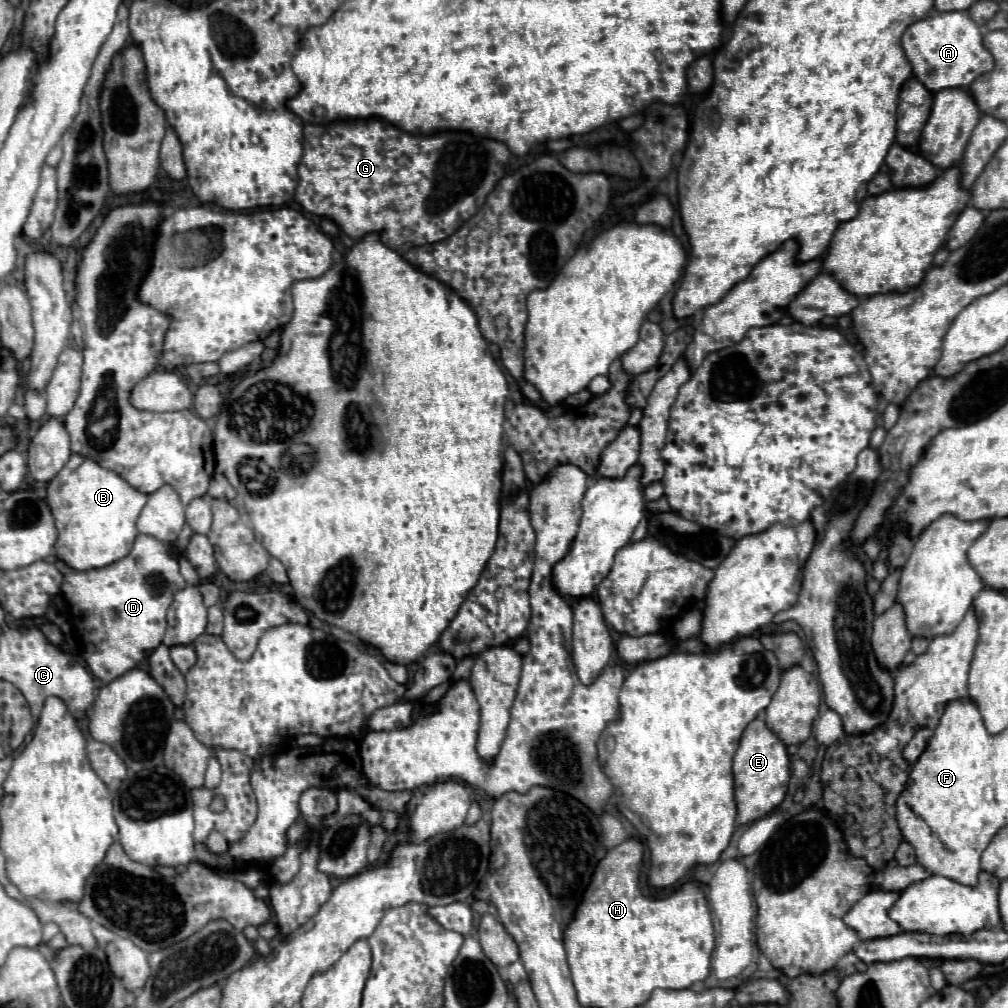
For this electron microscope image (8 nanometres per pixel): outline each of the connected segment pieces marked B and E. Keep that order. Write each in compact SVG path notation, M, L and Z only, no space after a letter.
M74 454L62 472L50 482L46 496L58 530L58 540L54 544L56 558L80 572L104 568L126 558L138 536L136 520L146 500L146 494L130 488L118 474Z
M756 718L746 726L740 738L740 746L734 754L732 772L734 772L734 794L738 806L738 824L744 826L758 818L764 818L784 800L790 780L790 758L782 740L772 730L766 728L764 720Z

